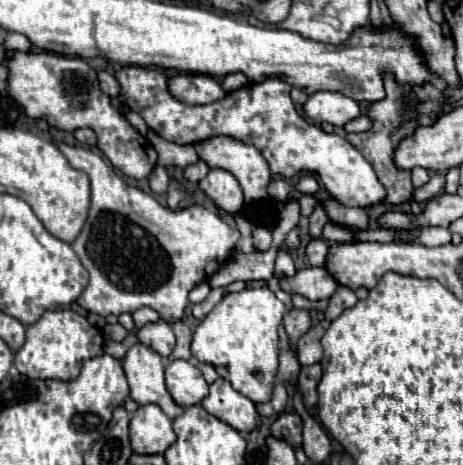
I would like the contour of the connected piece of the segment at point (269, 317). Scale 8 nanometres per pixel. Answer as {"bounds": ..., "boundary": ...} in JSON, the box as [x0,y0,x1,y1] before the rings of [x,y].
{"bounds":[192,286,286,402],"boundary":[[[266,286],[230,292],[194,330],[192,356],[198,362],[212,364],[236,392],[252,402],[268,402],[278,370],[278,326],[284,312],[286,306]]]}

